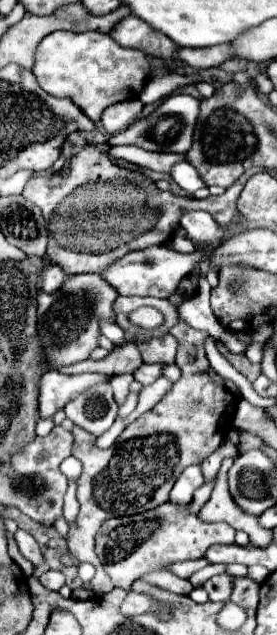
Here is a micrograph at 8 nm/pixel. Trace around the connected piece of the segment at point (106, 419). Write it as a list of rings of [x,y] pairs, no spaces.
[[[106,383],[106,385],[96,385],[94,389],[88,389],[86,393],[70,401],[64,407],[64,411],[74,425],[98,437],[104,431],[108,431],[116,421],[118,403],[112,395],[112,387]]]

